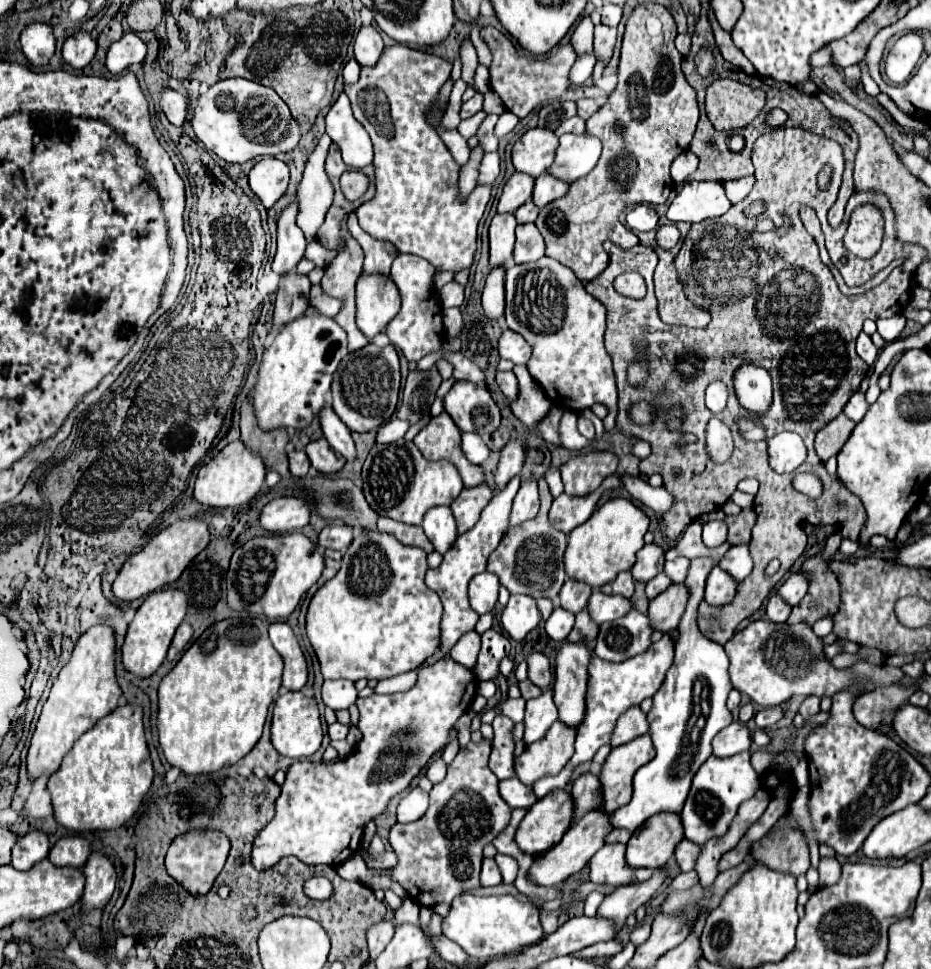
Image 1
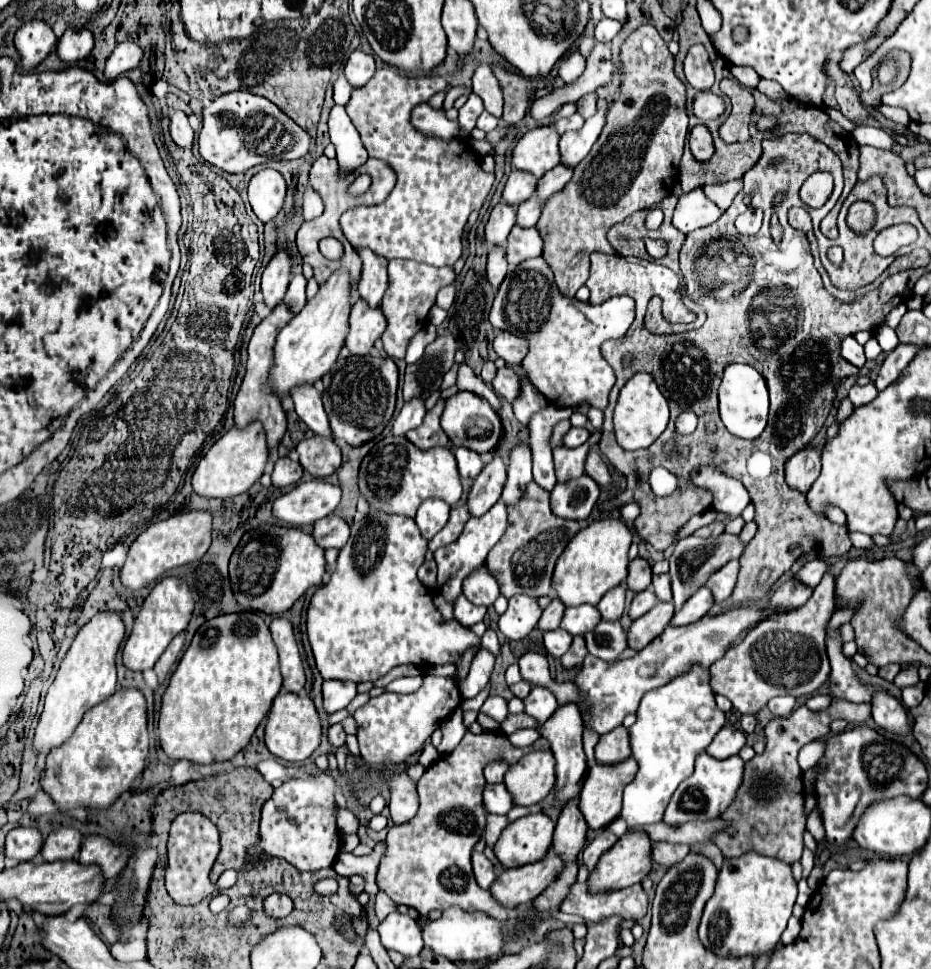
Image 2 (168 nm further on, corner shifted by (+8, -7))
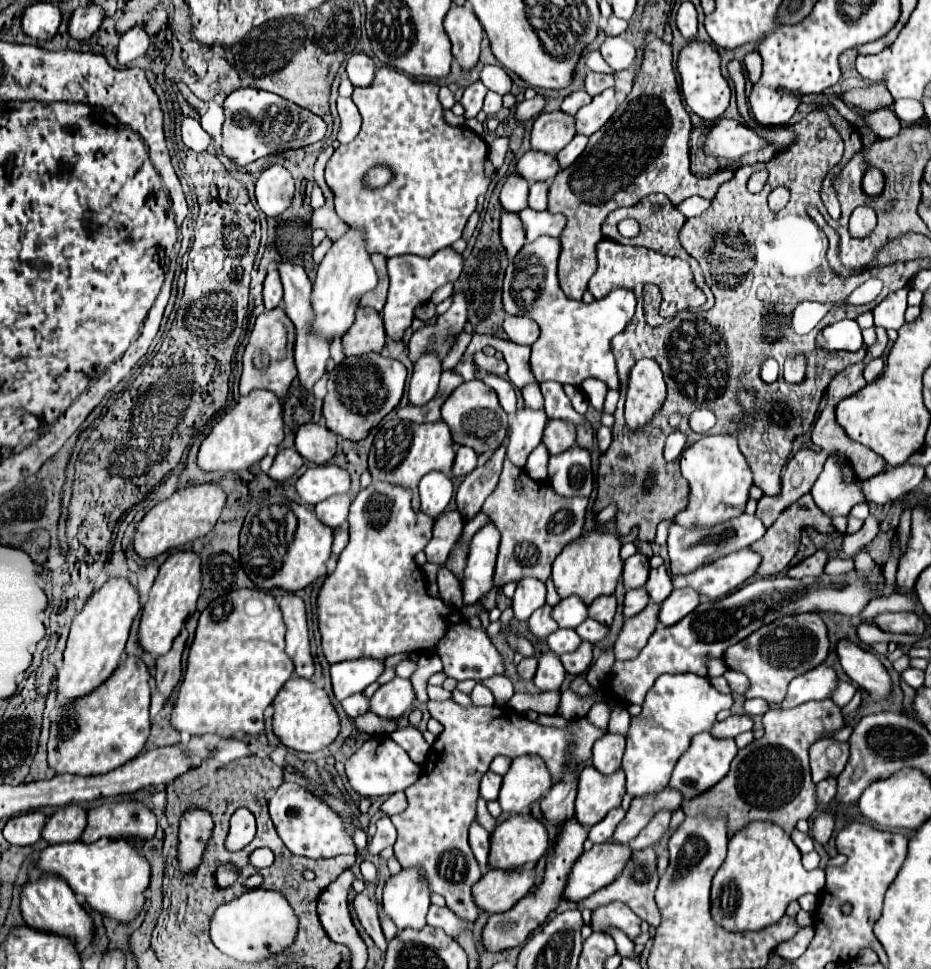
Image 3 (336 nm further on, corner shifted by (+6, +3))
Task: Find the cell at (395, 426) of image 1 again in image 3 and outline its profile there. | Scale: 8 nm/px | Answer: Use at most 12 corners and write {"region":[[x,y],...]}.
{"region":[[419,357],[409,381],[409,405],[435,397],[441,361]]}

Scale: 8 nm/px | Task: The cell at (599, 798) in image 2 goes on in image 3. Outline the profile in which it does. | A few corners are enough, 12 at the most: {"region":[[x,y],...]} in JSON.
{"region":[[623,769],[579,775],[575,817],[593,827],[625,795]]}

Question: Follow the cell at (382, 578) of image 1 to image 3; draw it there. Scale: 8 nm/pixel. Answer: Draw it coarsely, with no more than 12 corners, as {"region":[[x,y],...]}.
{"region":[[373,481],[317,595],[325,659],[437,653],[449,677],[503,661],[427,593],[433,519]]}

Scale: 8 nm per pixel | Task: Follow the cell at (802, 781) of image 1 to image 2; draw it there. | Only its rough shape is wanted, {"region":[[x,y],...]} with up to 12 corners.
{"region":[[811,741],[799,751],[803,772],[817,765],[825,753],[825,741]]}

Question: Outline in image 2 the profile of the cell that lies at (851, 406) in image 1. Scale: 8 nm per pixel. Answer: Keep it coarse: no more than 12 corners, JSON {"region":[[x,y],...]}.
{"region":[[873,383],[849,389],[853,407],[873,401],[877,395]]}

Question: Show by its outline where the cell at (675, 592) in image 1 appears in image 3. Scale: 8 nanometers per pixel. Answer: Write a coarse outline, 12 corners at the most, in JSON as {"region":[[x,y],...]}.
{"region":[[659,603],[625,619],[615,659],[635,657],[659,623]]}

